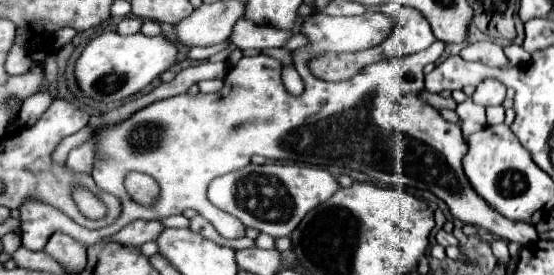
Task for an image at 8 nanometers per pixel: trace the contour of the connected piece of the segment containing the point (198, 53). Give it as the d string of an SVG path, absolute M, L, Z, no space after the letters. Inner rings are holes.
M223 42L223 44L217 44L217 46L209 46L209 48L191 48L187 52L187 58L191 58L191 60L207 60L209 56L221 52L227 46L229 46L229 42Z

